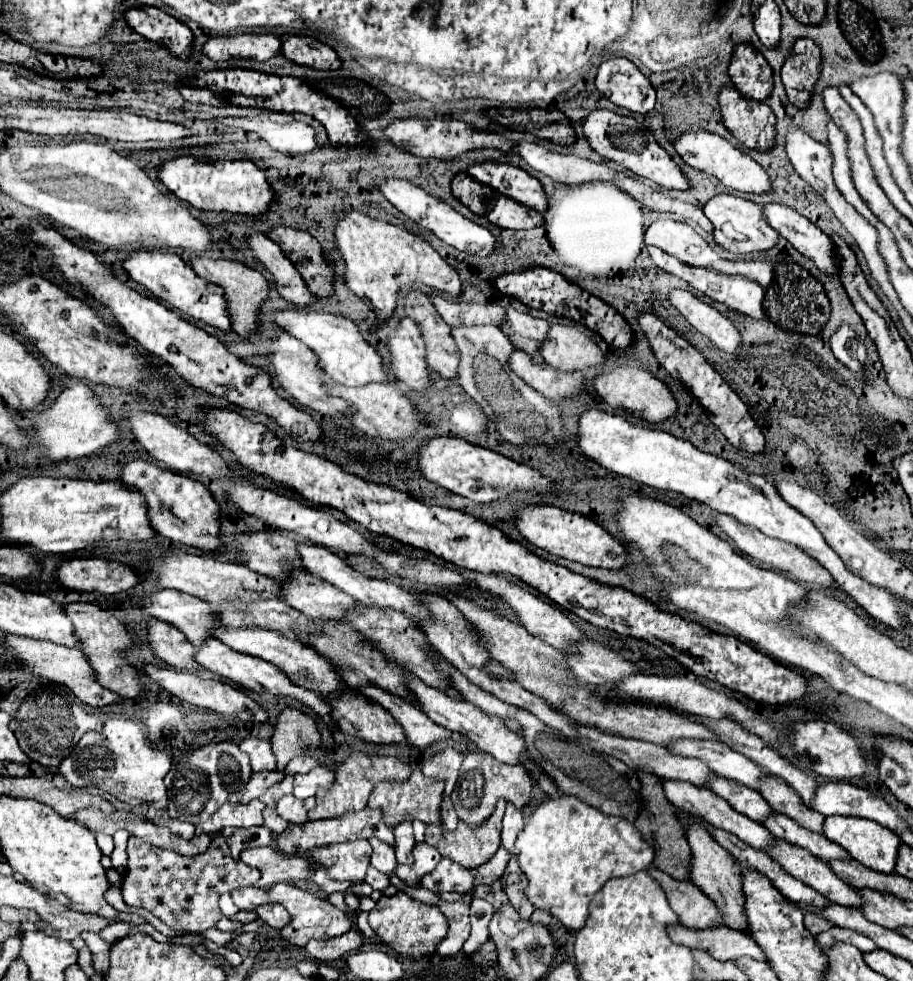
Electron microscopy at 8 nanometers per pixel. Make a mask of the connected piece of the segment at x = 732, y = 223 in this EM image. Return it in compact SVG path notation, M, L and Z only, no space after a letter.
M719 193L715 197L711 197L705 205L703 205L703 213L705 217L713 223L713 237L717 241L717 245L721 245L723 249L735 253L735 255L745 255L745 253L765 253L769 251L777 239L779 233L775 229L771 229L767 225L767 221L763 219L763 211L761 205L729 195L729 193Z

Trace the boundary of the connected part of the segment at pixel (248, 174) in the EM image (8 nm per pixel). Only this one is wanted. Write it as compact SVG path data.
M175 157L161 161L157 165L157 179L181 201L191 203L195 209L209 211L231 211L257 215L267 209L273 201L273 191L265 179L265 173L247 159L219 159L219 161L201 161L195 157Z

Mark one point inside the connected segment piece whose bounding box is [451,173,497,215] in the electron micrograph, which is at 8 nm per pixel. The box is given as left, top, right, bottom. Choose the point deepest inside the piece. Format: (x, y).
(474, 195)

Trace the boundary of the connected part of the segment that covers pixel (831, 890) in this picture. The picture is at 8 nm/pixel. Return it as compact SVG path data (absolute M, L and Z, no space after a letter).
M777 839L775 847L771 847L767 853L779 861L779 865L783 865L789 875L823 893L823 897L827 897L831 903L855 909L863 907L863 897L845 881L841 881L825 861L811 857L811 853L805 849Z

